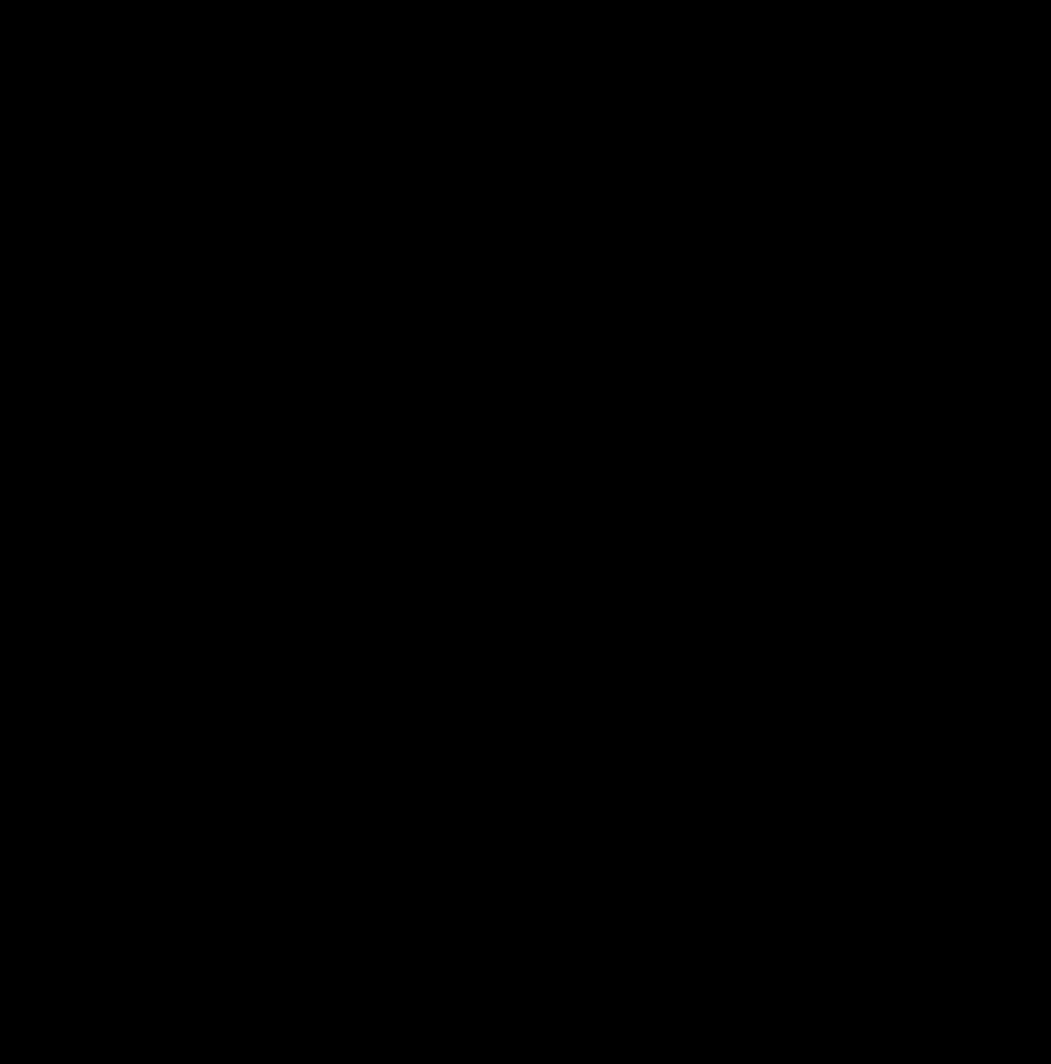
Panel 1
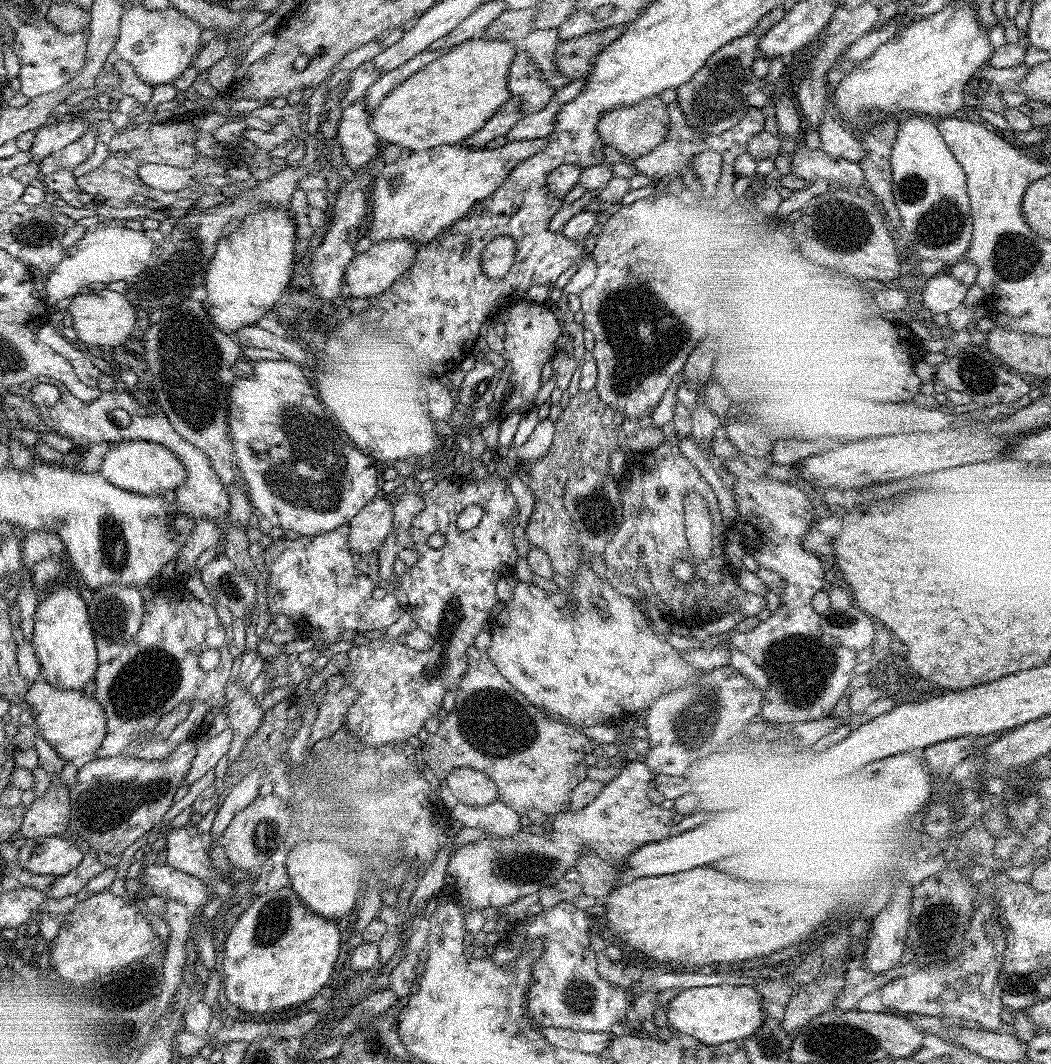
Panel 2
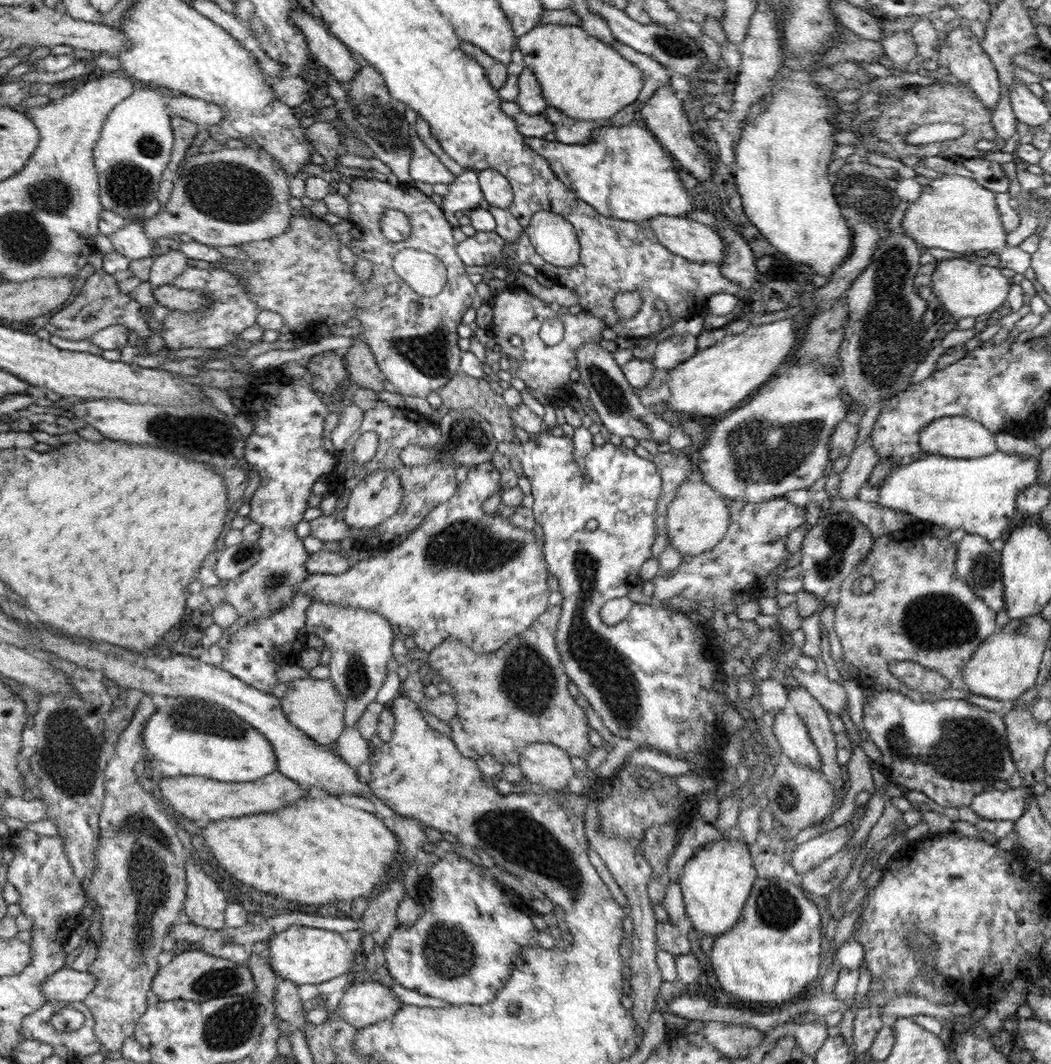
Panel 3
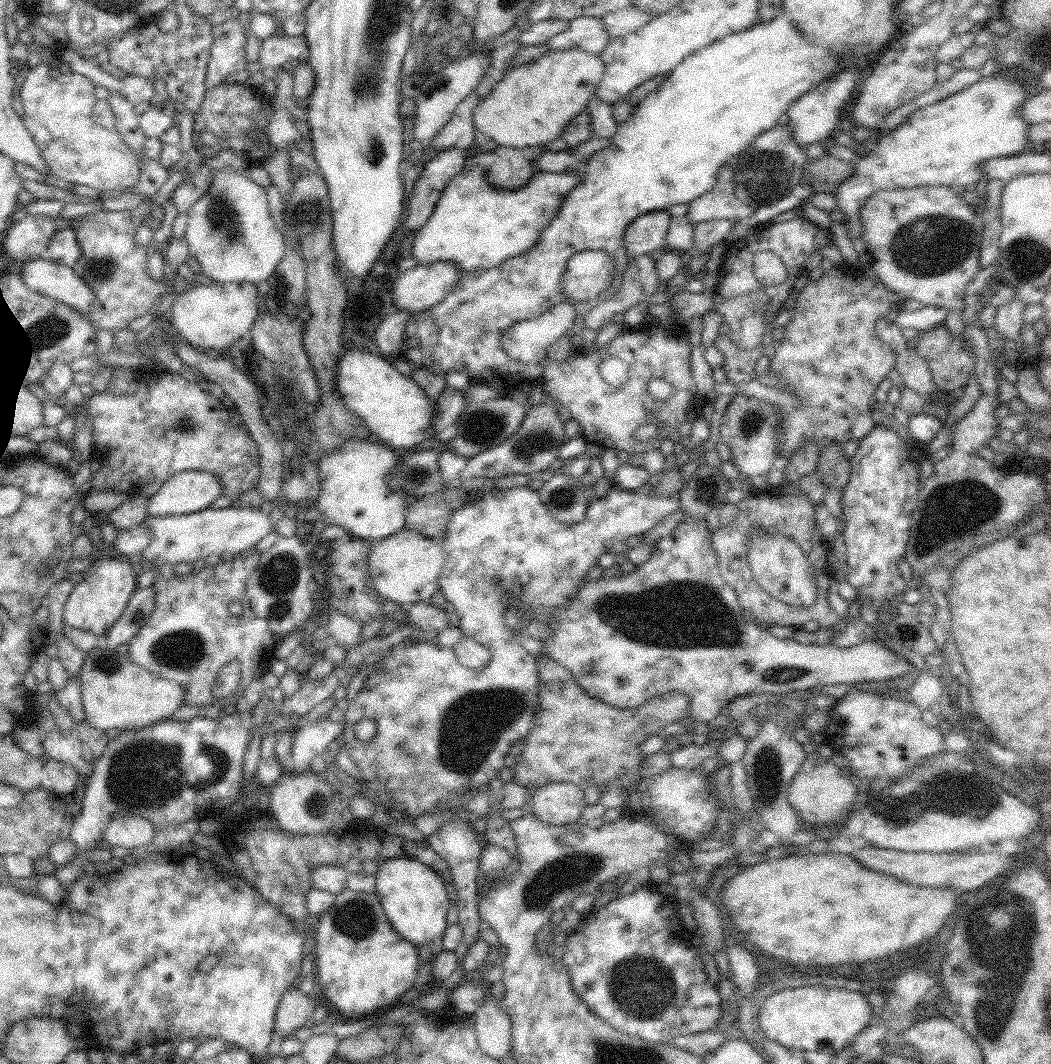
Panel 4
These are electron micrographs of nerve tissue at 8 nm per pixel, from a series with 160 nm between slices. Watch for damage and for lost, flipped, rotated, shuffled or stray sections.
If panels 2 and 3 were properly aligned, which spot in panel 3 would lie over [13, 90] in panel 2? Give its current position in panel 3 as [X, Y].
[1046, 31]

